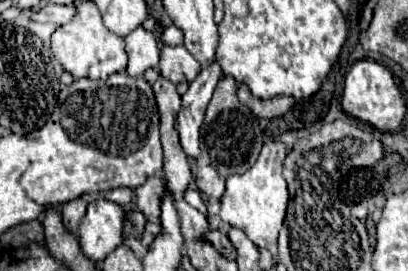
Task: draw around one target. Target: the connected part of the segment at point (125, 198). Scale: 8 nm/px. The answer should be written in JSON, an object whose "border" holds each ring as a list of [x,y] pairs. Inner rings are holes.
{"border":[[[114,188],[114,190],[110,190],[110,192],[106,194],[106,198],[112,200],[112,202],[122,204],[124,208],[130,208],[130,202],[132,202],[132,190],[130,190],[130,188]]]}

